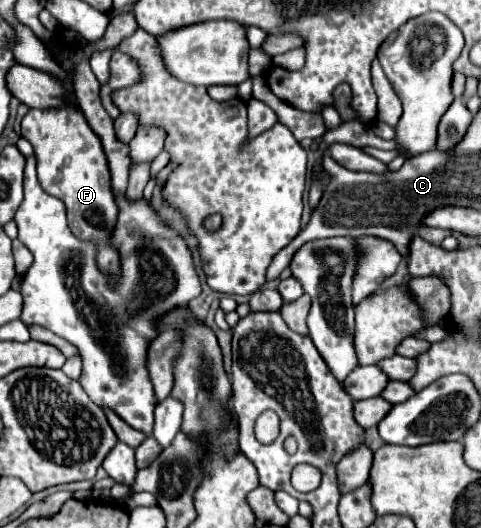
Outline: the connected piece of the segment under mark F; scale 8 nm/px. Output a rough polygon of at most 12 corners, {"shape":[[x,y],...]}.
{"shape":[[76,108],[28,110],[42,188],[116,280],[118,206],[100,138]]}

